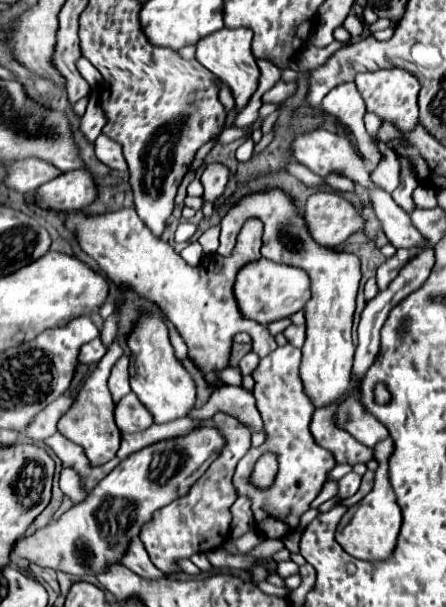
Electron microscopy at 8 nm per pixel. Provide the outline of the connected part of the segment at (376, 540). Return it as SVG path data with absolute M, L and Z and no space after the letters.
M385 439L383 443L375 445L375 459L379 461L379 467L375 471L375 487L363 501L349 507L347 515L343 517L343 521L335 533L335 539L341 543L341 547L349 555L369 561L369 563L387 559L393 553L399 531L401 531L401 519L403 519L401 509L395 503L395 493L387 481L387 459L393 455L393 451L395 451L395 445L391 439Z

